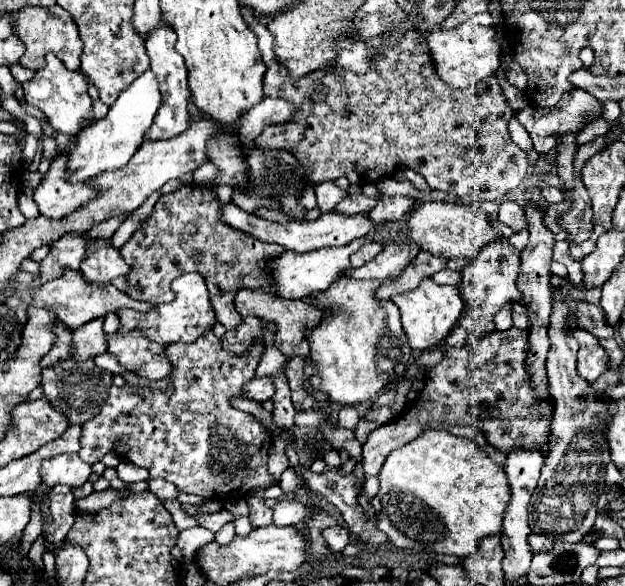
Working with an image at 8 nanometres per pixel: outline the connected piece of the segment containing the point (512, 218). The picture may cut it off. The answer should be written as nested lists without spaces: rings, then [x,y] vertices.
[[[501,202],[499,204],[499,222],[511,226],[517,232],[527,228],[525,210],[519,204],[515,204],[515,202]]]

